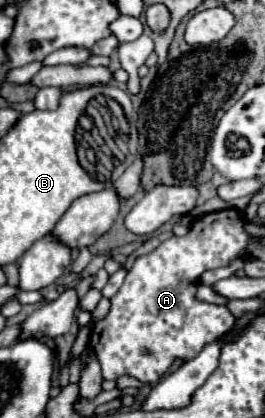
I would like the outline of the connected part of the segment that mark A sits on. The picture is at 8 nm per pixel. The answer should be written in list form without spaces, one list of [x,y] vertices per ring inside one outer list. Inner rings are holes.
[[[220,210],[220,212],[206,214],[202,218],[196,218],[188,236],[164,240],[150,254],[136,258],[132,268],[126,272],[124,284],[110,298],[110,302],[112,302],[110,312],[106,314],[106,318],[102,318],[94,324],[92,334],[90,334],[90,346],[102,364],[102,376],[106,380],[116,380],[116,378],[128,374],[128,376],[138,378],[140,382],[156,384],[176,358],[190,360],[190,358],[198,356],[206,344],[218,340],[222,334],[226,334],[232,328],[232,324],[236,322],[236,318],[228,312],[226,306],[198,302],[194,298],[194,294],[196,294],[196,286],[200,282],[200,274],[204,270],[228,266],[234,258],[240,258],[246,254],[246,244],[248,244],[248,234],[244,230],[244,220],[242,220],[240,212],[238,210]]]

